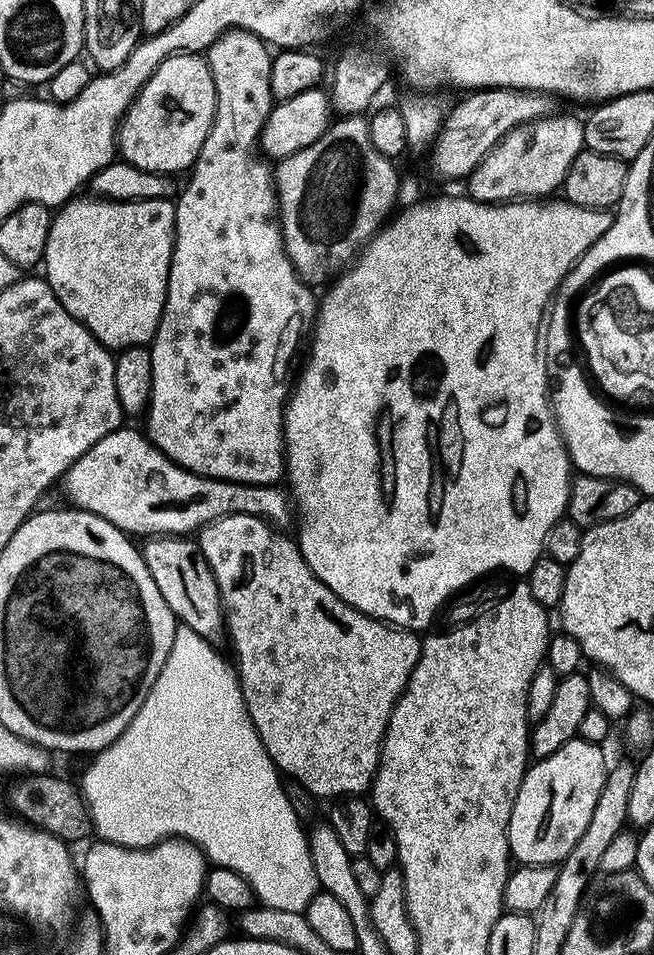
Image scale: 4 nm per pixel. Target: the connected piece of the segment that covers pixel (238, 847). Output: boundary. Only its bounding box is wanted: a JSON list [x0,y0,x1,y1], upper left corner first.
[82,624,320,913]

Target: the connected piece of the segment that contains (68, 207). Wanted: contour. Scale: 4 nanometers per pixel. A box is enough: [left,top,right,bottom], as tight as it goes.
[42,198,176,350]

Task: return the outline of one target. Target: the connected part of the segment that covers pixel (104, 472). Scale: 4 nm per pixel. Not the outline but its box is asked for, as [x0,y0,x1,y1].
[62,426,290,538]

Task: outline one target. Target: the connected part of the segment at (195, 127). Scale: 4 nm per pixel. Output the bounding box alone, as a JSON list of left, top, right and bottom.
[118,52,216,174]

